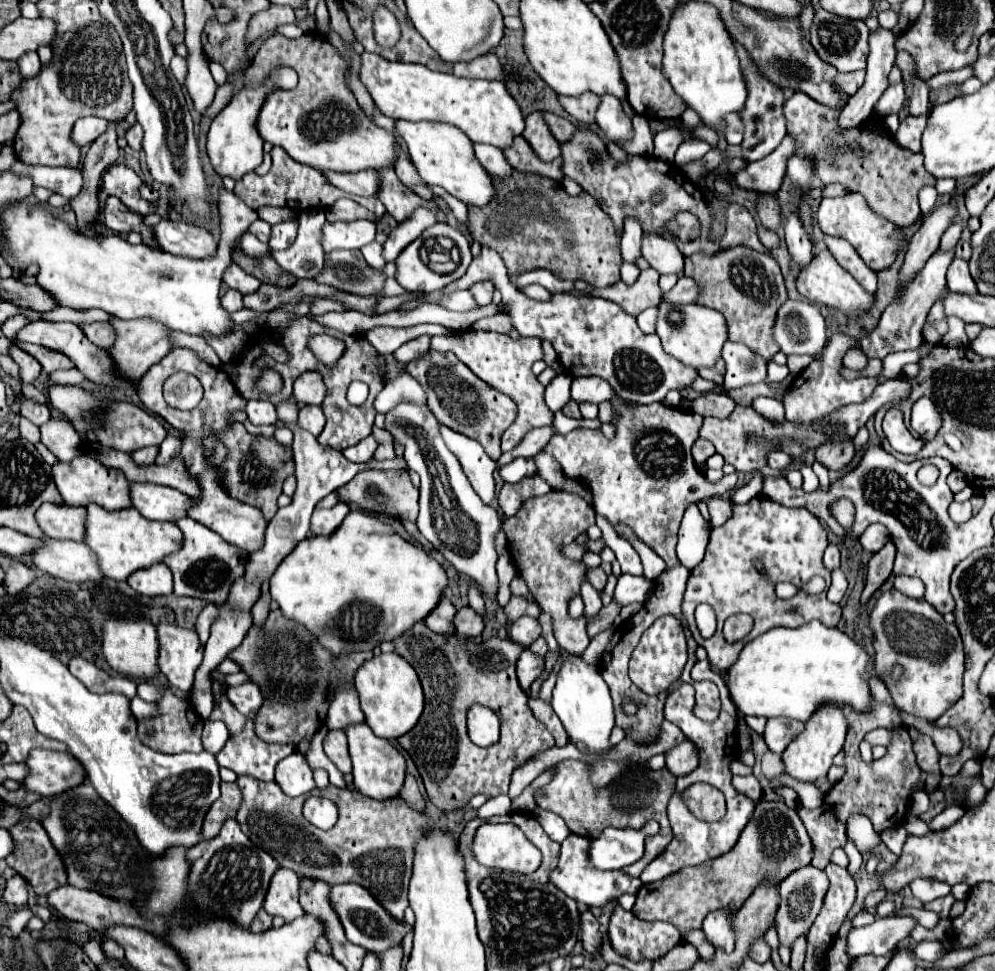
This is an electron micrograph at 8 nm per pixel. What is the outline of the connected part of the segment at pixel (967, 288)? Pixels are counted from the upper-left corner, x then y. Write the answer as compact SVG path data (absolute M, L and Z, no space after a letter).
M955 258L947 270L947 288L951 292L961 292L961 294L977 294L975 282L969 274L967 262L963 258Z

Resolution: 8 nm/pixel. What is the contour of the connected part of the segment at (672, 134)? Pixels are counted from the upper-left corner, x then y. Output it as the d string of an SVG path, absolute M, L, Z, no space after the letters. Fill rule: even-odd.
M667 128L655 136L655 156L671 162L677 146L683 142L683 136L677 128Z

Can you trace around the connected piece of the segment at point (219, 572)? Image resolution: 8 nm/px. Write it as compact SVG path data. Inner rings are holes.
M191 518L177 520L177 526L183 532L183 546L177 552L167 554L163 558L163 564L167 564L173 572L173 580L175 580L173 592L177 596L201 598L201 600L215 602L215 604L225 602L233 582L237 578L241 578L245 572L243 566L247 560L247 552L243 552L237 546L231 546L223 538L219 538L213 530L209 530L207 526L203 526ZM237 558L239 558L239 562L237 562Z

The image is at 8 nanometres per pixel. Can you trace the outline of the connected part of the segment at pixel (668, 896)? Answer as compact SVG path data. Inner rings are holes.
M777 800L777 802L757 802L755 804L755 812L753 818L749 820L749 824L743 828L739 842L735 844L735 848L725 854L719 856L703 866L697 868L683 868L677 874L671 874L655 884L647 884L641 886L641 890L637 892L637 902L633 906L633 914L641 920L665 920L671 922L673 926L679 928L681 934L685 934L691 928L701 928L703 918L719 908L731 906L731 908L739 908L743 906L743 902L751 896L751 892L755 890L755 886L767 876L773 882L781 882L785 876L789 876L793 870L805 868L811 862L811 840L805 832L805 826L801 822L801 818L797 816L795 810L787 808L785 802Z

